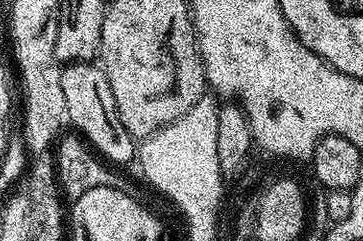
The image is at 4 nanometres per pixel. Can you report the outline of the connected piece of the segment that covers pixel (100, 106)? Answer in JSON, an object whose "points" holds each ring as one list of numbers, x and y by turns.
{"points":[[93,62,70,63,61,68,62,93,66,100,67,122,89,143,94,151,114,165,135,160,137,144,118,117,114,93,102,67]]}

